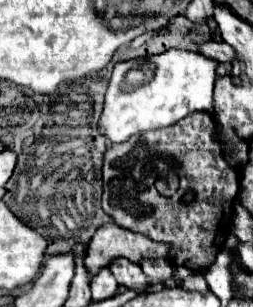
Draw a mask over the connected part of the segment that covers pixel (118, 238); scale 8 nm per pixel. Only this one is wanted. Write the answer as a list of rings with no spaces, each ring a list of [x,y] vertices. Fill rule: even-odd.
[[[116,222],[102,224],[88,244],[86,266],[90,274],[96,274],[102,266],[108,266],[110,260],[124,256],[132,262],[140,262],[142,258],[168,258],[170,246],[166,242],[150,242],[150,238],[142,234],[134,234],[132,230],[122,230]]]

